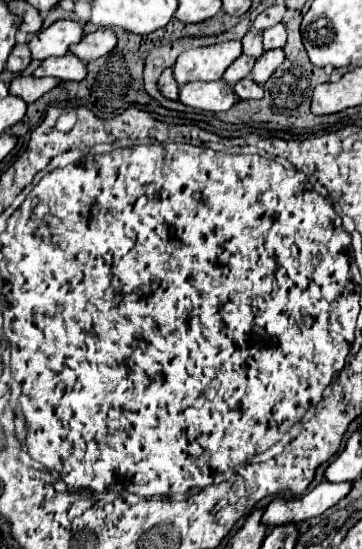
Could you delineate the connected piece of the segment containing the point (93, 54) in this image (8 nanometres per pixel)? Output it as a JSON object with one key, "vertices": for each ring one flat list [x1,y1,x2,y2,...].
{"vertices":[[103,28,91,34,85,34,81,38,81,42,77,42,75,46,71,46,71,54,75,54,81,62,91,62,101,58,103,54,107,54,109,50,113,50,113,46,117,44,117,36,113,30]]}

